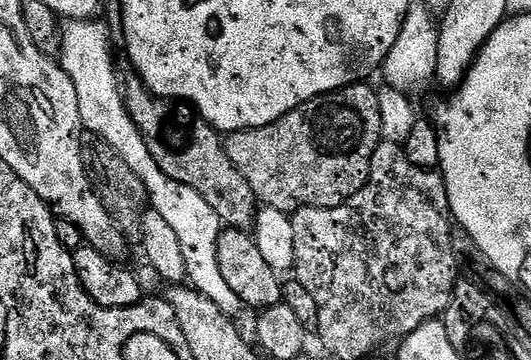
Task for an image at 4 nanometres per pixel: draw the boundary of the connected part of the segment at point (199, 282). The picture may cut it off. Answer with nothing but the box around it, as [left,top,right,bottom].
[60,19,240,312]

